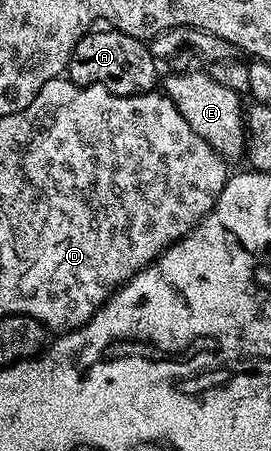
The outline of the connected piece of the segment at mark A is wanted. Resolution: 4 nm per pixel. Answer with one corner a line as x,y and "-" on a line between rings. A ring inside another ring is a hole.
92,29
81,37
81,41
77,41
71,54
71,64
66,70
71,82
78,87
104,87
114,95
146,95
154,92
160,75
155,68
157,60
151,55
150,46
124,31
99,30

